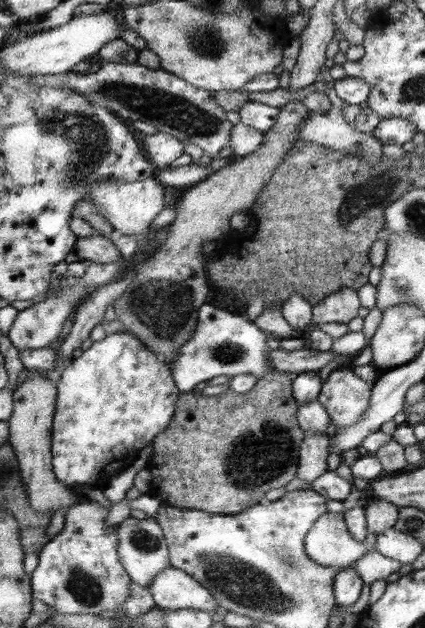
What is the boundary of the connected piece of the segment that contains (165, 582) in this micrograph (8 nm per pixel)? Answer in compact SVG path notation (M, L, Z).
M170 565L158 573L148 588L155 605L161 609L195 609L215 611L218 607L211 589L201 585L193 576Z

